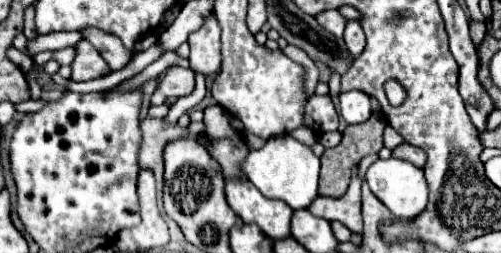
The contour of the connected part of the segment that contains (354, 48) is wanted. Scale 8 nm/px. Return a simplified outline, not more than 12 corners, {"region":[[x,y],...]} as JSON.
{"region":[[348,21],[344,31],[348,53],[356,59],[366,39],[358,21]]}

